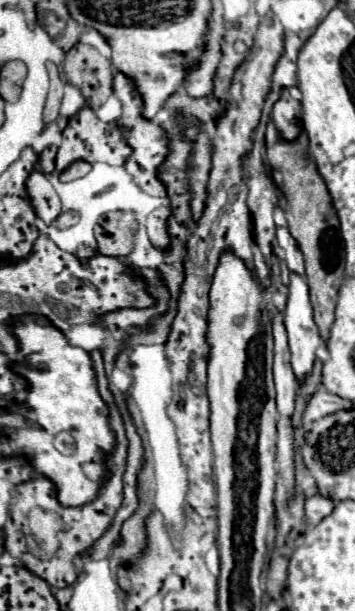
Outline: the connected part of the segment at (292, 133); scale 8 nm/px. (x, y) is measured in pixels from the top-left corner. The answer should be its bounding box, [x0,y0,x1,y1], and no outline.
[272,88,300,140]

